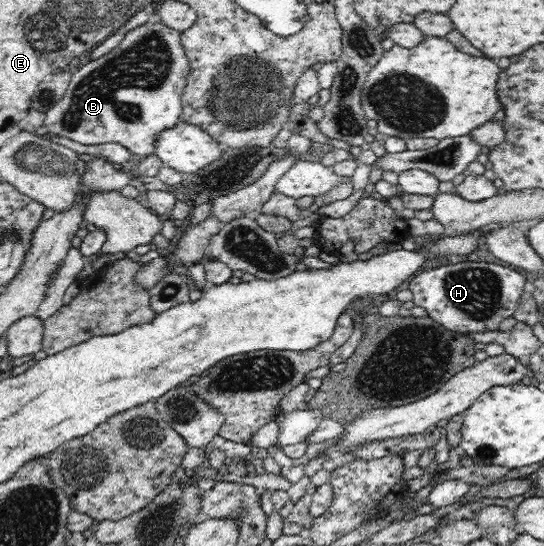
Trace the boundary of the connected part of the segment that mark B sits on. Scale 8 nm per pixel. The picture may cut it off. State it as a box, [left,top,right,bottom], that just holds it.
[44,21,190,159]

